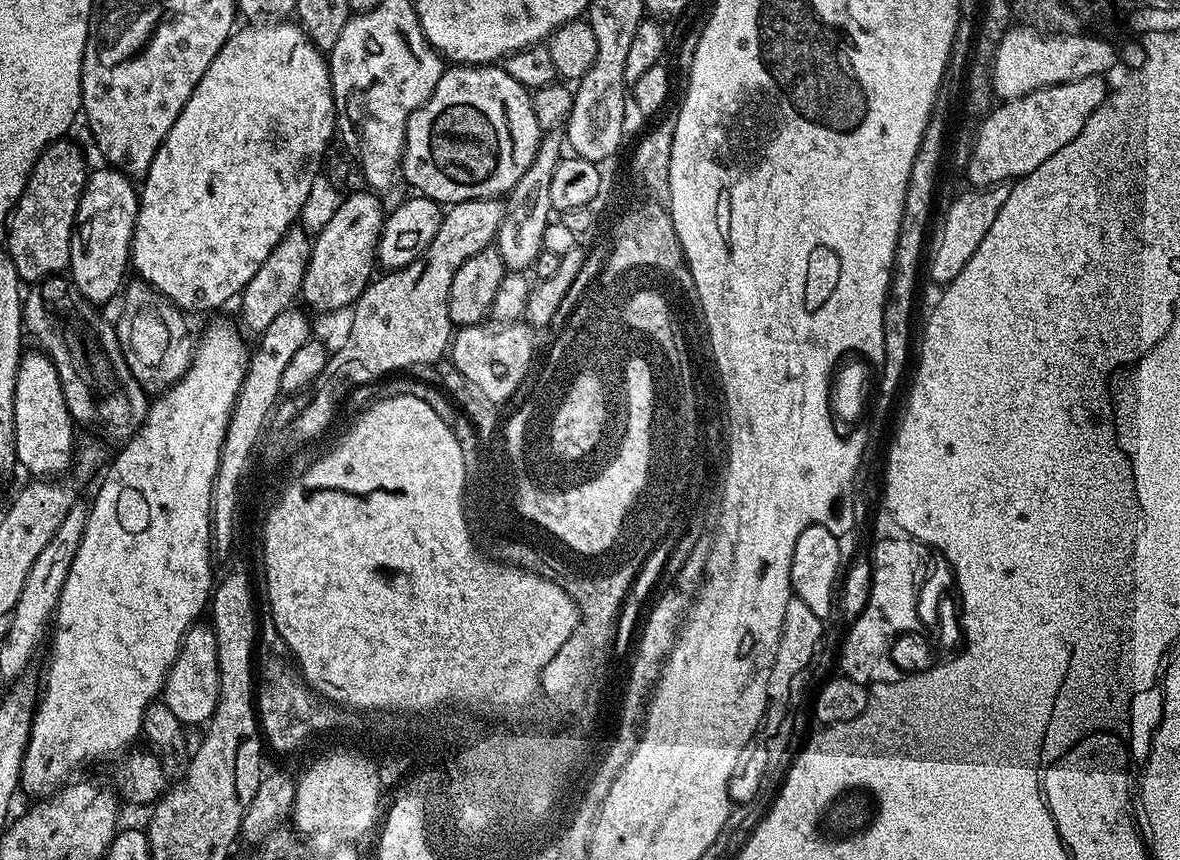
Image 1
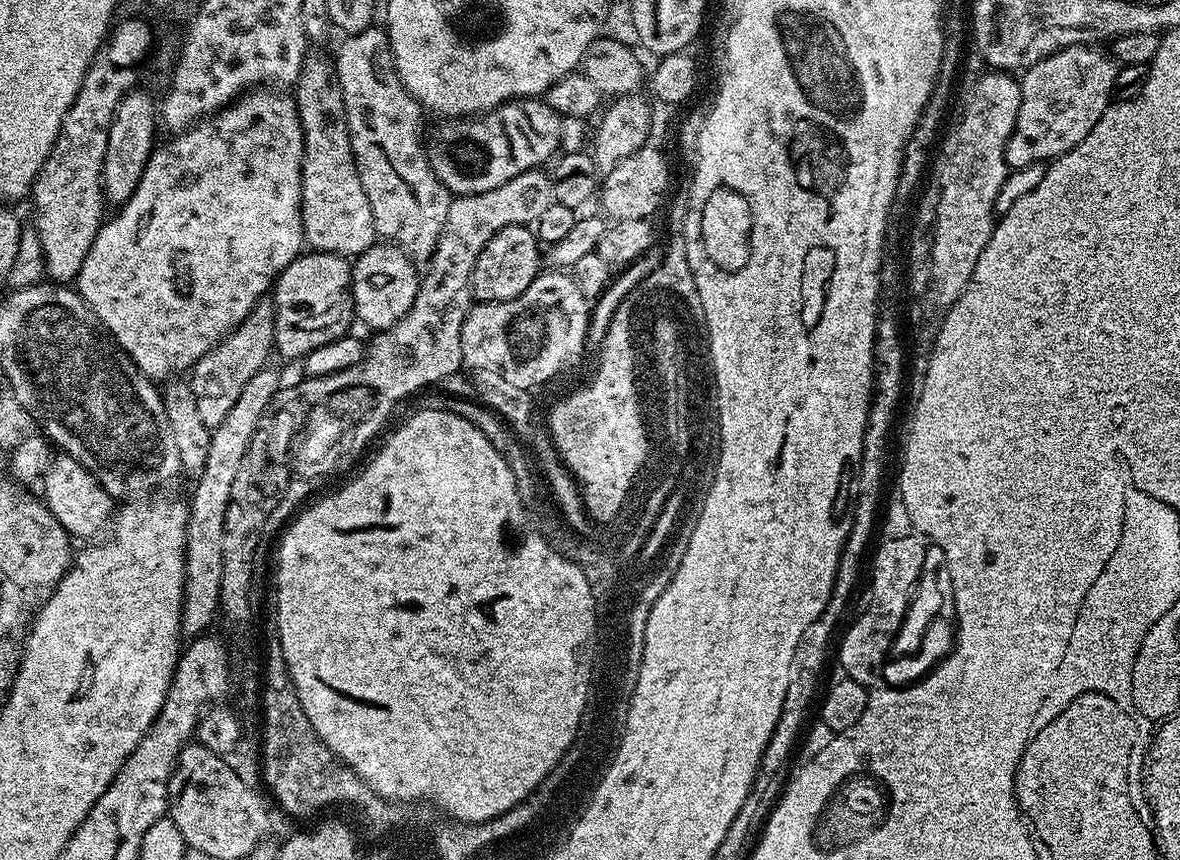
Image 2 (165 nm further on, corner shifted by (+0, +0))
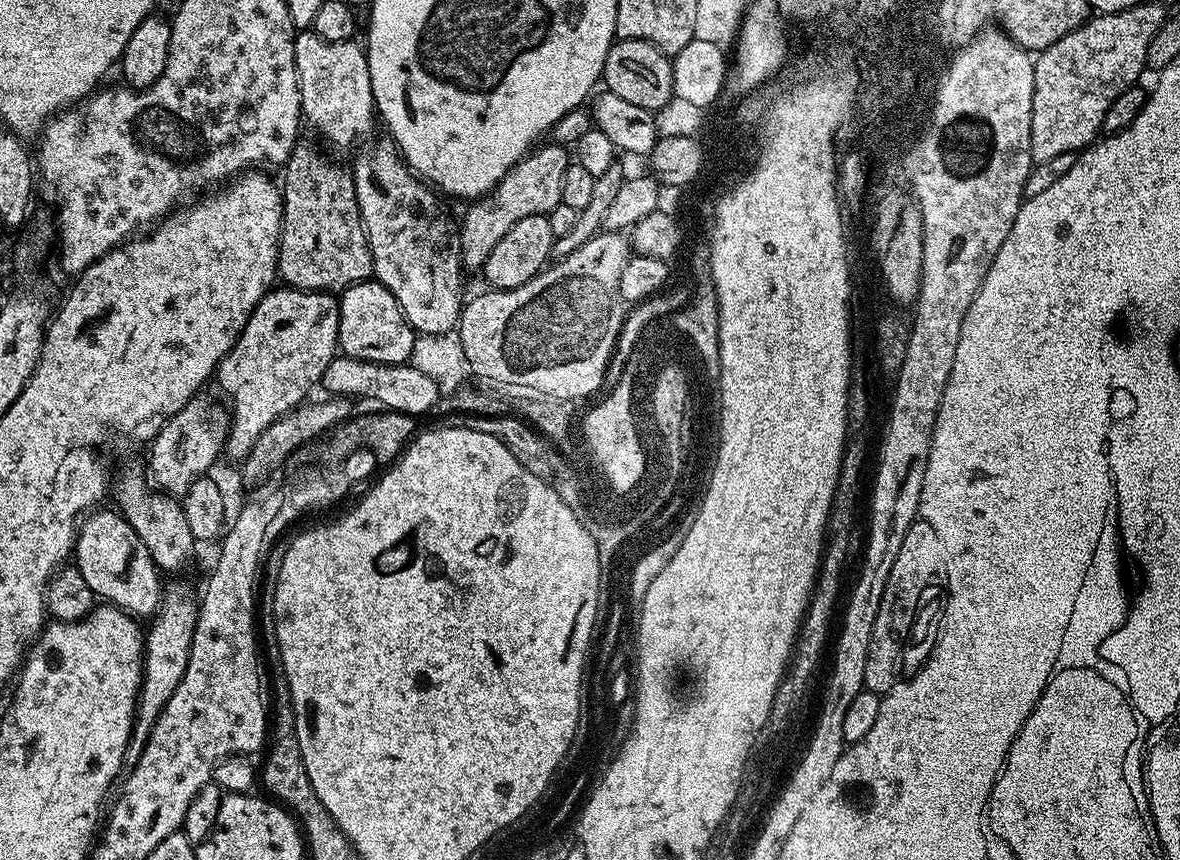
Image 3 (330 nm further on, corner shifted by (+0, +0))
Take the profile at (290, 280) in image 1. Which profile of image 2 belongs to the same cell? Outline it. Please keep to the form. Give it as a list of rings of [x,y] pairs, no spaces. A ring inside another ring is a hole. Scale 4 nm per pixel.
[[[261,302],[252,307],[250,314],[234,329],[234,331],[219,340],[201,360],[190,369],[190,387],[194,394],[194,402],[197,403],[198,415],[202,418],[202,422],[206,427],[214,429],[222,422],[222,418],[226,418],[226,414],[230,414],[230,409],[234,407],[234,402],[238,402],[238,398],[242,394],[242,390],[246,387],[246,382],[250,382],[250,378],[254,378],[254,374],[258,374],[258,370],[262,370],[268,363],[268,355],[273,355],[276,339],[274,338],[274,318],[276,317],[276,309],[271,303]]]

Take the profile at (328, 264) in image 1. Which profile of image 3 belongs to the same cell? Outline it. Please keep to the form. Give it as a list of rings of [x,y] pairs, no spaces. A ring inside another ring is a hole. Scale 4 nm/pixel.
[[[276,286],[263,296],[250,314],[242,334],[214,373],[215,383],[220,383],[221,390],[232,399],[226,456],[242,462],[252,453],[254,442],[258,442],[258,438],[273,422],[281,420],[309,399],[308,391],[319,385],[326,366],[337,355],[339,321],[340,301],[326,292],[304,292],[301,288]]]

